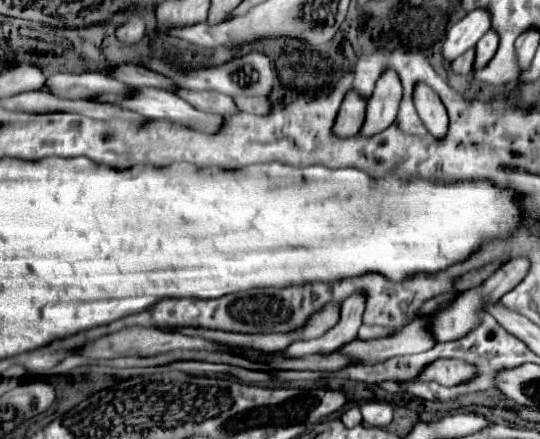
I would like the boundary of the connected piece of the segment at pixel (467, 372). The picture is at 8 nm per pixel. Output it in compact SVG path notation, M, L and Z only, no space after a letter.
M439 359L435 363L431 363L421 379L427 379L427 381L437 381L441 385L457 385L457 383L463 383L467 379L471 379L475 375L475 369L463 361L457 361L457 359Z

